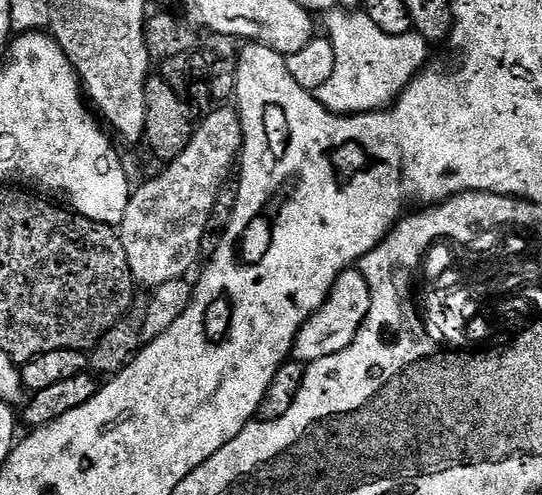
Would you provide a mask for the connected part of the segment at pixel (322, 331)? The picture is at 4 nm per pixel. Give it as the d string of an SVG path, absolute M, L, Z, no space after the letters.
M351 268L339 276L330 296L321 309L306 322L297 340L294 342L293 357L299 362L309 364L318 362L324 356L339 354L345 346L350 345L358 337L366 315L370 312L370 286L361 269Z

